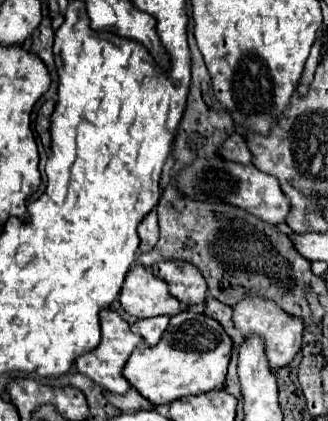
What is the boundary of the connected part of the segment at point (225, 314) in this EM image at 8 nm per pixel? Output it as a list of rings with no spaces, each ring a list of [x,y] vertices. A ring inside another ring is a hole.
[[[207,298],[207,302],[205,302],[205,314],[211,316],[211,318],[215,318],[221,326],[225,326],[225,330],[231,336],[233,342],[237,342],[241,338],[239,332],[233,328],[233,322],[231,322],[231,316],[233,316],[231,306],[225,306],[225,304],[221,304],[215,298]]]

